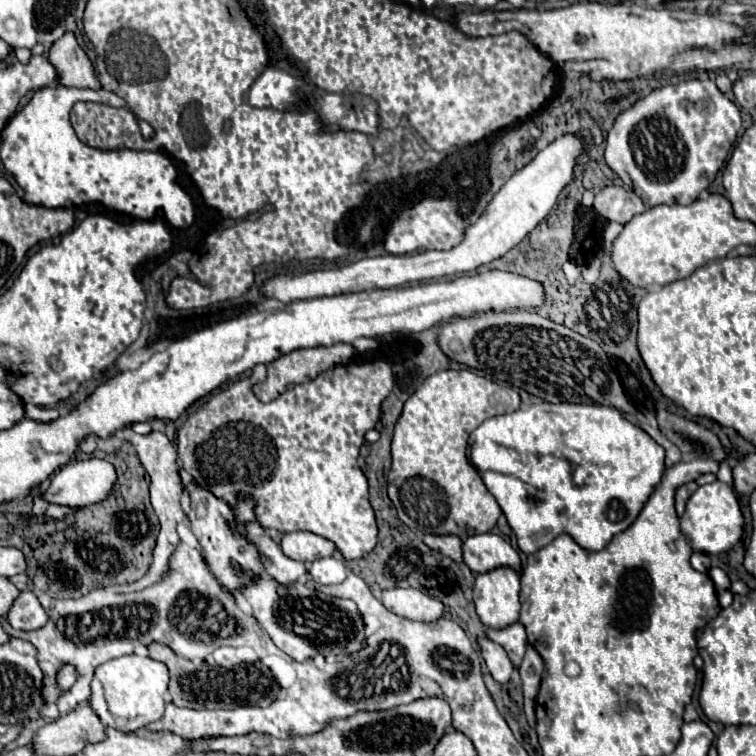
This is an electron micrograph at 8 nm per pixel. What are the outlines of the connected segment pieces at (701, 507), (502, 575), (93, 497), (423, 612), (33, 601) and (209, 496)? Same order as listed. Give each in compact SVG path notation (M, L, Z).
M720 480L700 486L686 502L686 512L680 518L680 528L692 540L692 548L696 552L704 554L728 552L736 542L740 542L744 532L744 516L734 490Z
M510 568L478 574L474 584L476 614L486 628L506 628L520 614L520 576Z
M90 456L90 458L78 460L78 462L72 462L72 464L66 464L64 468L60 468L56 472L56 476L52 478L52 484L44 492L44 496L52 504L66 504L66 506L84 508L84 506L90 506L90 504L104 502L112 494L116 480L118 480L118 474L116 474L114 464L110 464L108 460L102 460L102 458Z
M414 588L384 590L380 594L380 600L390 612L404 616L408 620L434 622L434 620L442 618L442 614L444 614L444 606L440 600L430 598L430 596L426 596Z
M22 592L20 598L16 598L10 614L8 614L8 622L16 628L16 630L38 630L48 622L48 614L46 610L40 606L38 598L32 592Z
M194 480L186 482L186 490L190 494L190 524L192 524L192 532L196 534L200 546L206 552L206 562L212 570L212 574L216 576L216 580L226 588L226 590L238 590L240 586L248 584L254 576L262 574L262 562L258 558L258 550L246 540L240 538L240 534L232 532L228 522L234 520L230 506L214 496L212 492L208 492L206 488L198 486Z

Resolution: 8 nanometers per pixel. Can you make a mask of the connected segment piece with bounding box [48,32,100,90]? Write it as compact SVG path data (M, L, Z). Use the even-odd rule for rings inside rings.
M66 32L58 42L52 44L48 60L58 72L58 84L68 88L100 88L94 66L84 54L84 50L78 46L72 32Z

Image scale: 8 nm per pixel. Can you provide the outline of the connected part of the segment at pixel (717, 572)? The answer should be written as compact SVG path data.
M710 568L710 570L708 570L708 576L712 578L716 592L724 592L724 590L730 588L730 580L728 580L728 576L726 576L724 570L720 570L720 568Z

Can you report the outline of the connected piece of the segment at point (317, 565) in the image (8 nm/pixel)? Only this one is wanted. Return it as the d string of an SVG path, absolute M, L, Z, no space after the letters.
M330 556L330 558L320 558L314 560L310 566L310 576L318 584L340 584L346 578L346 566L342 560Z

